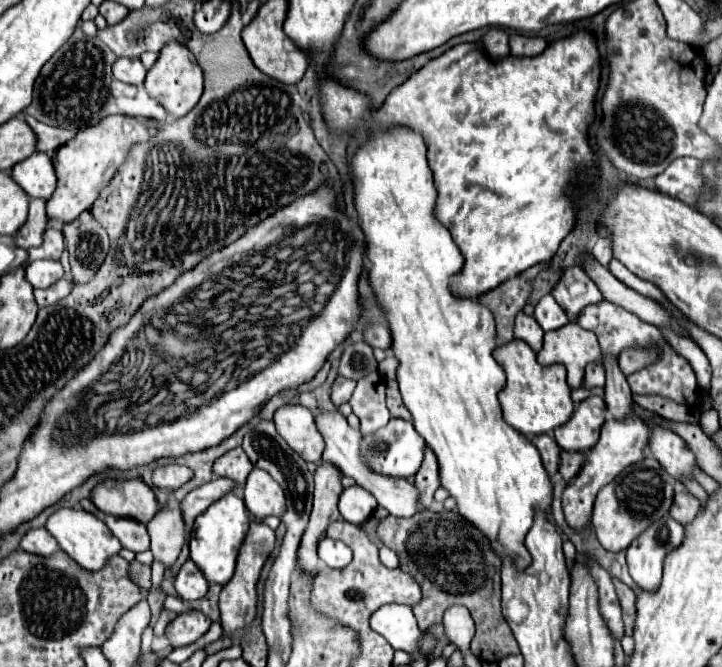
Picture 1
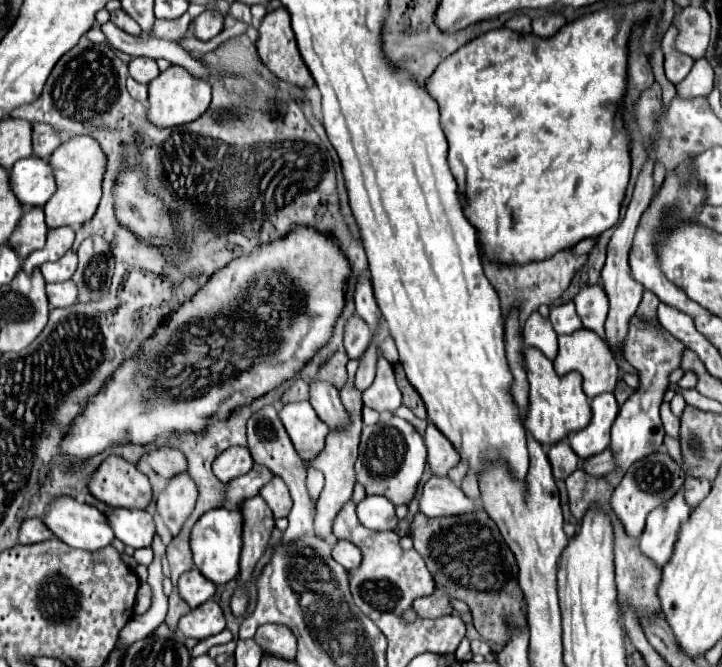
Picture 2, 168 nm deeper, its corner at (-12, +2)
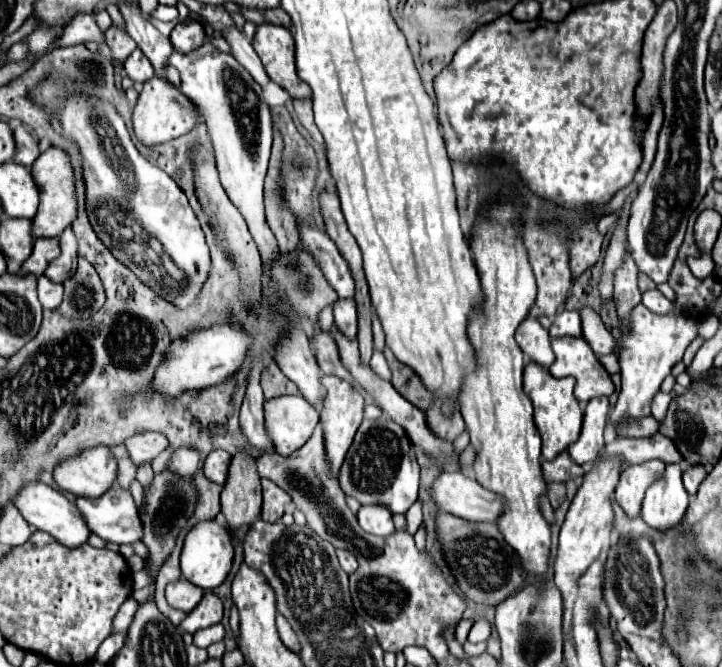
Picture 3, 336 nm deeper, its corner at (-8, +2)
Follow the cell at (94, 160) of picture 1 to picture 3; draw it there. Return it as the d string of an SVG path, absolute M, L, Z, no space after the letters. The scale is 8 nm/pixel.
M50 147L34 161L32 177L34 177L34 181L38 185L38 193L40 193L38 213L32 219L32 237L34 239L58 237L60 231L64 231L64 227L68 227L72 223L72 219L76 217L74 179L72 179L72 165L70 165L68 155L56 147Z

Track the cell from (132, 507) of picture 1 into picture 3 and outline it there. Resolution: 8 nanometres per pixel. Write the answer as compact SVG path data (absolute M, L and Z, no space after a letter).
M102 445L86 447L84 451L80 451L80 455L64 459L54 467L54 481L60 489L70 491L74 495L100 497L116 481L116 459L112 457L108 447L102 447Z

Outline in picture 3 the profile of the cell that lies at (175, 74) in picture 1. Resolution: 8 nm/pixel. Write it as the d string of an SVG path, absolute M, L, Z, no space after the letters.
M156 77L152 81L144 83L144 89L140 91L140 97L138 97L138 103L136 103L134 115L132 115L134 133L136 133L138 141L144 143L146 147L168 143L180 135L192 131L198 119L200 119L200 115L196 115L196 107L192 107L192 103L188 103L188 99L184 99L184 95L176 87L172 87L164 79L156 79Z

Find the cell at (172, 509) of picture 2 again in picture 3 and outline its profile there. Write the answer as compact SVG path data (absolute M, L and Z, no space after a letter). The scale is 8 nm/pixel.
M178 447L172 453L170 459L170 467L178 473L178 475L194 475L200 463L200 451L196 447Z

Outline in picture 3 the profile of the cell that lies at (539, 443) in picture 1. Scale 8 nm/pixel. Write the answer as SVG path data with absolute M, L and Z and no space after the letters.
M564 451L554 461L542 461L542 475L544 475L546 483L554 483L554 481L566 483L570 479L582 477L584 469L580 465L576 465L570 459L570 455Z

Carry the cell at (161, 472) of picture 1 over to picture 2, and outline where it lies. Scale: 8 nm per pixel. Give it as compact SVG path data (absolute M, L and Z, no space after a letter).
M160 447L152 453L148 453L146 461L158 475L162 475L166 479L172 479L174 475L178 475L182 471L188 471L188 461L184 459L184 455L180 455L180 451L176 451L176 449L168 449L168 447Z

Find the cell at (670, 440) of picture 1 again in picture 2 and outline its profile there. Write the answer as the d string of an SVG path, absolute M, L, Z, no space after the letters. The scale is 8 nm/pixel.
M662 403L660 415L662 415L662 425L666 429L666 435L678 439L680 437L680 421L670 413L670 405L668 403Z

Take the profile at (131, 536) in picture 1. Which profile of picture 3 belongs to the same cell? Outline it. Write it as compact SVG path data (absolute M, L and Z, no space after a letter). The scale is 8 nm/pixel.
M114 483L104 495L100 495L96 499L76 497L76 507L82 513L82 519L88 525L88 529L92 533L96 533L98 537L102 537L104 541L112 541L112 543L118 543L118 545L140 541L142 523L140 523L140 515L138 515L136 503L134 503L130 491L120 487L118 483Z

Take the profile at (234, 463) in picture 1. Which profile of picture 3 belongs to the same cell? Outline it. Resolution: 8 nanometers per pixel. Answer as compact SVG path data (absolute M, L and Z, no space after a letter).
M212 451L208 457L206 457L206 461L204 461L204 475L210 479L210 481L214 481L214 483L218 483L218 485L224 485L224 481L226 481L226 475L228 475L228 465L230 465L230 459L232 459L232 455L228 455L226 451Z

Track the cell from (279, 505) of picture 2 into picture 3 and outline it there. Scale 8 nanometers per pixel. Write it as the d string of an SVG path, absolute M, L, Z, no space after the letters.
M262 479L262 511L260 517L268 523L276 523L278 519L282 519L286 505L292 499L288 499L288 493L284 493L280 487L276 487L276 483Z

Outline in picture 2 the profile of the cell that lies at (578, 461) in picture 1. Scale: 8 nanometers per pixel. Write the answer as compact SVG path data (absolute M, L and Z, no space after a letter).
M604 449L602 453L584 459L582 461L582 471L586 471L588 475L594 475L594 477L604 477L604 475L612 473L614 471L612 451L610 449Z

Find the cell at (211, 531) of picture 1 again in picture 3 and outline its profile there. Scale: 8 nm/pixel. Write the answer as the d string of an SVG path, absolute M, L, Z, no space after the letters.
M216 521L198 523L196 527L192 527L188 531L188 535L184 539L184 547L182 547L182 555L180 555L182 577L204 591L212 591L226 579L226 575L232 567L232 555L234 555L234 549L232 549L230 533L226 527L220 527Z

